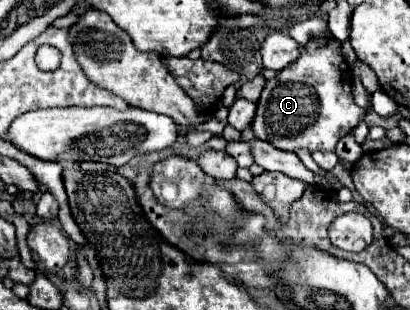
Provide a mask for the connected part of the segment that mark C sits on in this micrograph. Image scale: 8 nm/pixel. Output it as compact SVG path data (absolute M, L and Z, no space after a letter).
M332 35L326 39L312 39L308 45L300 49L298 61L288 65L286 69L280 71L278 77L266 81L264 91L258 101L256 117L252 121L252 131L258 139L266 139L276 149L284 149L290 153L296 153L298 149L308 149L312 151L334 151L336 143L348 135L364 115L364 109L360 109L350 93L350 81L352 81L352 71L348 63L340 55L340 41L336 41Z

